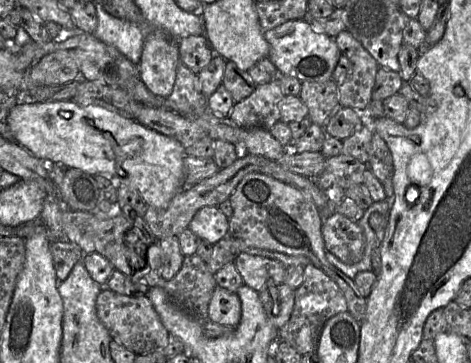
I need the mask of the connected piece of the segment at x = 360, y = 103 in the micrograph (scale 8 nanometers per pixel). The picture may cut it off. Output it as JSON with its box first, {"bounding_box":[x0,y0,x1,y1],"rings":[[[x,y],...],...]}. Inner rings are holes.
{"bounding_box":[334,31,377,112],"rings":[[[348,31],[334,37],[342,55],[351,62],[351,69],[343,83],[337,85],[339,107],[365,112],[371,102],[372,89],[377,70],[374,58]]]}

